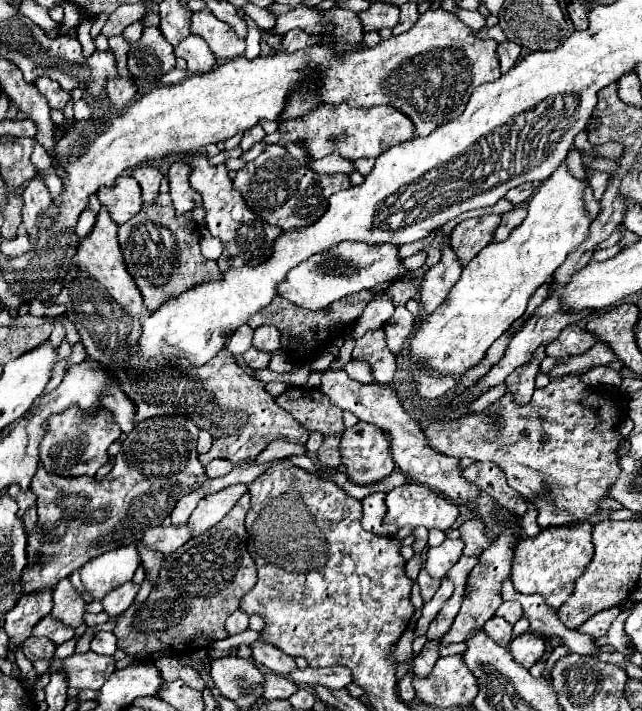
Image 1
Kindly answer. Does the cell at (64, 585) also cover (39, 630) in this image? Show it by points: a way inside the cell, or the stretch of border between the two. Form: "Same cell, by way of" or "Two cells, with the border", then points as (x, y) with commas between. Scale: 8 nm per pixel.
Two cells, with the border (51, 613), (51, 616), (53, 618), (56, 618), (59, 622), (62, 622), (63, 626), (75, 630)

